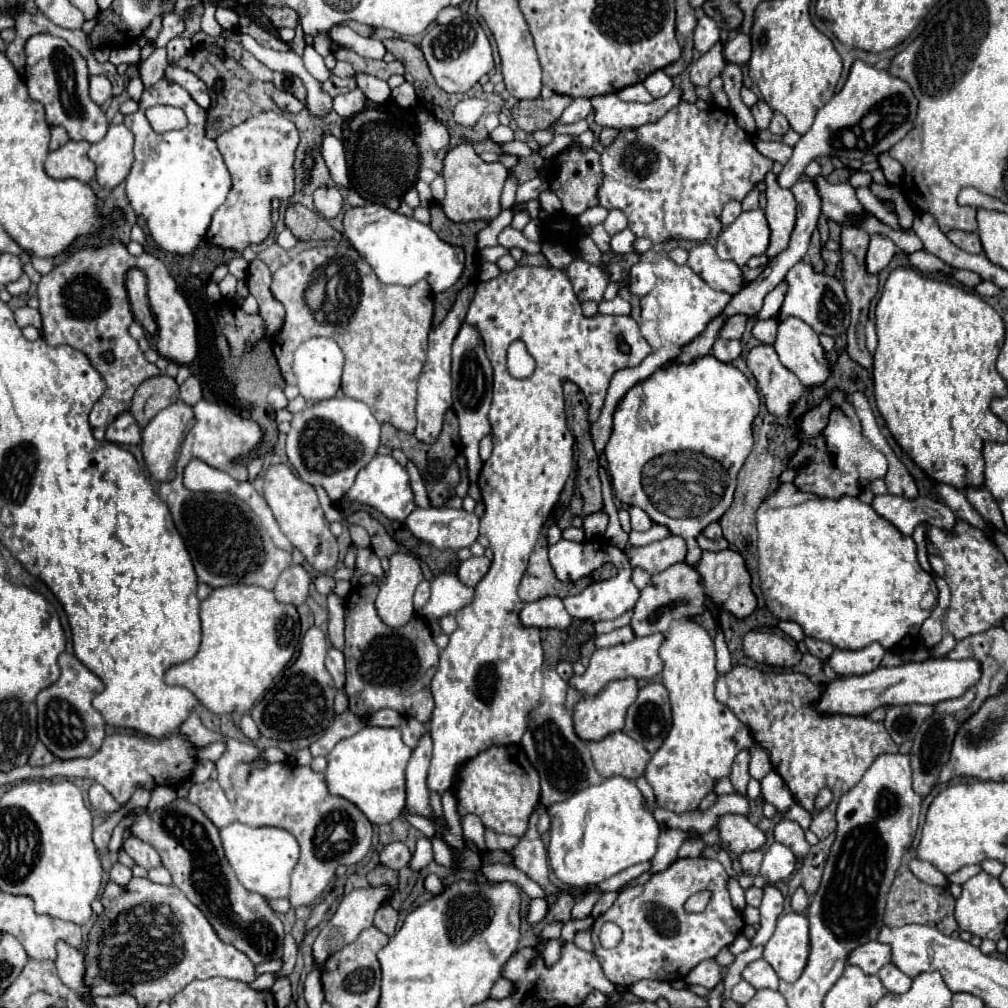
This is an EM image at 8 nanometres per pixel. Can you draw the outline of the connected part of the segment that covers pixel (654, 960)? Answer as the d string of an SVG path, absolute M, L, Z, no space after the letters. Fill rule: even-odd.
M703 856L679 858L667 870L653 874L647 884L619 892L615 904L595 920L591 930L595 956L599 958L605 976L617 986L631 986L643 978L677 982L683 980L699 962L715 958L721 948L731 946L743 932L745 922L731 904L727 878L725 868L717 860ZM699 890L711 890L713 898L703 914L687 914L683 904ZM603 922L615 922L623 930L623 940L611 950L599 944Z

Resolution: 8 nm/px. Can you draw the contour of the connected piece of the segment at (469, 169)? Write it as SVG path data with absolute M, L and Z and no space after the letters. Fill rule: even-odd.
M461 142L451 148L443 162L443 178L447 184L447 196L443 200L443 212L453 222L471 222L471 220L493 220L501 208L501 190L509 170L501 162L485 162L473 150L471 142Z

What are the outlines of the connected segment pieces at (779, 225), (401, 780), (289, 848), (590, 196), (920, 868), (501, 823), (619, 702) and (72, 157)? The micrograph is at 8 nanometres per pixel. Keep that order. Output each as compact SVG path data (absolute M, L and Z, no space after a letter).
M775 186L775 190L767 190L767 208L765 216L771 228L771 242L767 248L767 256L775 258L787 244L795 226L795 198L791 190Z
M365 726L355 736L341 740L327 756L329 766L325 770L325 780L327 780L329 792L333 796L341 796L353 802L373 824L393 822L395 818L401 816L401 810L405 808L405 766L409 758L411 758L411 748L401 740L401 732L397 728Z
M233 822L221 828L221 840L225 856L245 888L249 888L251 892L259 892L269 900L289 896L289 876L299 860L299 844L291 832L275 826L253 828L241 822Z
M573 138L571 146L561 150L549 162L549 166L547 166L547 184L559 196L559 200L563 202L563 212L567 216L579 216L587 208L597 206L599 204L597 190L603 184L603 170L601 170L601 156L599 156L599 152L593 150L593 148L583 150L579 140Z
M913 858L913 860L909 862L909 868L911 868L911 872L913 872L919 880L923 880L925 884L933 884L933 886L949 886L947 876L945 876L943 872L939 872L939 870L937 870L933 864L929 864L929 862L923 862L923 860Z
M519 744L489 746L475 758L459 764L453 782L453 794L457 798L459 818L475 814L481 818L485 828L493 828L497 834L511 834L521 838L529 828L531 814L539 806L539 772L533 768Z
M625 678L625 680L615 680L609 682L599 694L583 698L575 704L573 710L573 726L575 726L575 734L585 740L585 742L599 742L605 736L619 732L625 724L625 712L629 708L629 704L633 704L633 700L637 698L637 680L635 678Z
M69 140L59 150L49 152L45 160L45 172L51 178L77 178L89 182L95 176L95 164L87 158L89 142Z

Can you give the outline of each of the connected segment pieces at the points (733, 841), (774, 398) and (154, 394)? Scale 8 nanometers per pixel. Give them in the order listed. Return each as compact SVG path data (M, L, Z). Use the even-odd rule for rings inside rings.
M723 814L717 820L717 828L723 848L737 856L749 850L759 850L765 844L765 834L757 826L753 826L747 816Z
M771 344L755 346L747 356L747 368L755 376L765 406L775 416L787 416L803 392L803 384L777 358Z
M159 374L159 376L145 380L137 388L137 392L133 396L131 414L135 416L139 428L145 428L145 424L161 408L167 408L169 404L173 404L177 400L179 400L179 386L177 386L175 378L171 378L167 374Z

